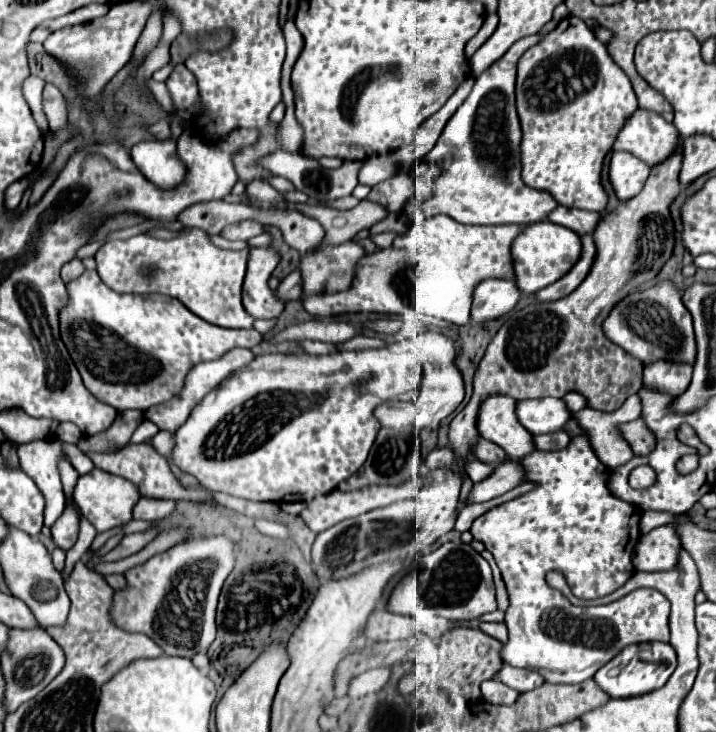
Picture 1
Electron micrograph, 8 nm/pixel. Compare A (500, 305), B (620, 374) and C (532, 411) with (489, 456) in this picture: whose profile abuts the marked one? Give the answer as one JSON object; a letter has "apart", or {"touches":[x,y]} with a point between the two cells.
{"A":"apart","B":{"touches":[473,447]},"C":"apart"}

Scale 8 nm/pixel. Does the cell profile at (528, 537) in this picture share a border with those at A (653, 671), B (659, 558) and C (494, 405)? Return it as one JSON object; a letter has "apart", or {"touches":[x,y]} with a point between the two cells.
{"A":{"touches":[624,649]},"B":{"touches":[633,552]},"C":{"touches":[528,455]}}

